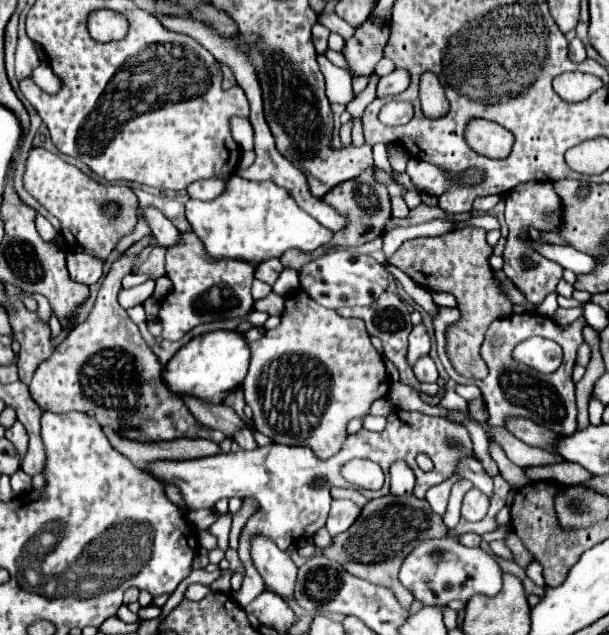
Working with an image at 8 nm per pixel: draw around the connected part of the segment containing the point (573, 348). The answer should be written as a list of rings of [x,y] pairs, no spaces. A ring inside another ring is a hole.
[[[441,307],[439,309],[439,317],[433,319],[433,325],[435,330],[435,338],[437,345],[438,356],[449,377],[455,379],[457,383],[475,383],[481,391],[483,391],[483,399],[485,399],[485,405],[489,409],[489,425],[493,427],[503,427],[505,425],[505,419],[507,417],[513,417],[513,415],[521,415],[521,417],[527,417],[535,423],[543,423],[545,427],[549,427],[551,431],[555,431],[557,435],[573,435],[577,431],[577,407],[575,407],[575,385],[571,381],[571,371],[573,371],[573,365],[575,365],[575,353],[577,353],[577,347],[583,343],[583,335],[581,335],[581,329],[585,325],[585,319],[577,319],[573,321],[571,325],[567,327],[559,327],[553,319],[549,317],[543,317],[539,313],[515,313],[507,319],[499,319],[499,321],[493,321],[485,333],[485,341],[483,341],[481,347],[481,356],[483,361],[487,363],[489,367],[489,375],[483,379],[483,381],[473,381],[473,379],[465,379],[461,377],[447,356],[446,352],[446,329],[448,325],[457,322],[460,318],[460,312],[458,308]],[[529,337],[547,337],[547,339],[553,339],[555,343],[559,343],[563,347],[563,363],[557,371],[553,373],[539,373],[539,371],[533,371],[531,367],[523,365],[523,363],[517,363],[511,359],[511,351],[515,345],[519,345],[521,341],[529,339]]]

